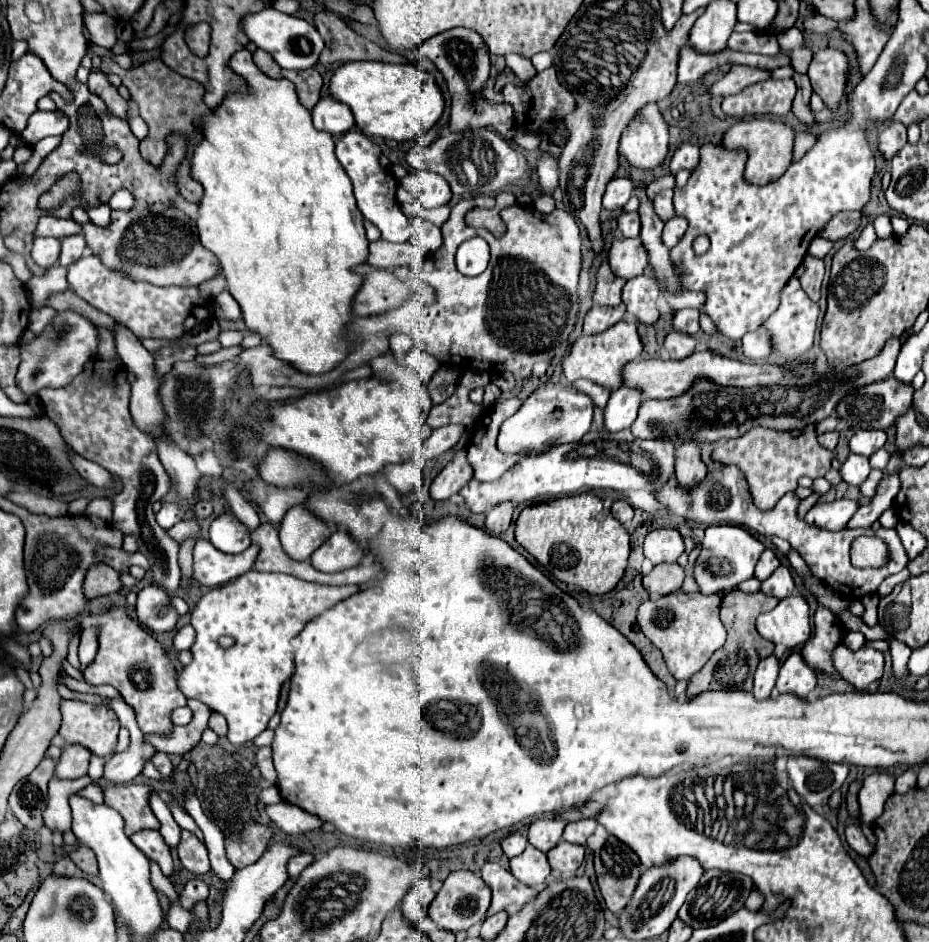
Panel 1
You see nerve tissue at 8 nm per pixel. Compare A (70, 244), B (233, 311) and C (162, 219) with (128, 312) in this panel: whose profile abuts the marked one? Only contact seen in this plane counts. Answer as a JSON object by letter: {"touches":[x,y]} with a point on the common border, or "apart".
{"A":{"touches":[77,260]},"B":{"touches":[212,309]},"C":{"touches":[134,278]}}

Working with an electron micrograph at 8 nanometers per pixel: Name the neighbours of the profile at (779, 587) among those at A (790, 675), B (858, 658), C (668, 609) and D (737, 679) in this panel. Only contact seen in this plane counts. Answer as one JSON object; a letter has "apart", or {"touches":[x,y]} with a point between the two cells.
{"A":"apart","B":"apart","C":"apart","D":{"touches":[769,595]}}

